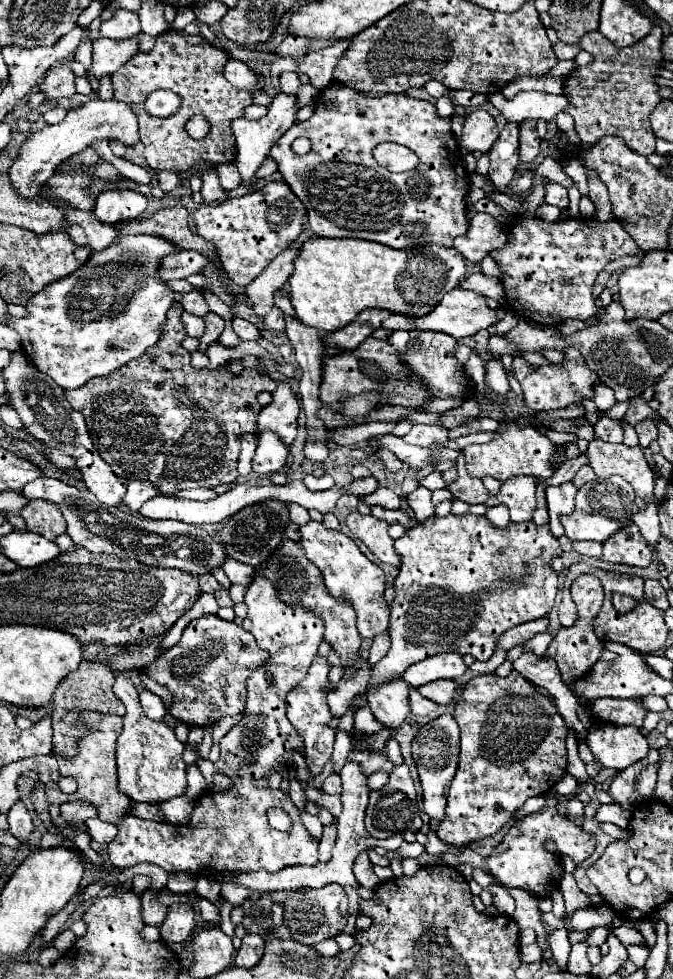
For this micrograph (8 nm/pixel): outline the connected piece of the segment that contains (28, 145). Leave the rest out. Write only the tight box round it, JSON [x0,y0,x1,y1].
[9,101,140,197]

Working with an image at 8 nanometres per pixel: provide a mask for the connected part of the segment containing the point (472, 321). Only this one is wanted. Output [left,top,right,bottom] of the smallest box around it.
[405,287,497,339]

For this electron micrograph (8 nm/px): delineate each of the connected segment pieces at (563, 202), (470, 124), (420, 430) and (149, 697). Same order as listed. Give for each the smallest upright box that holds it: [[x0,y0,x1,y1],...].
[[545,183,569,209],[459,109,497,153],[403,425,449,448],[139,691,165,721]]

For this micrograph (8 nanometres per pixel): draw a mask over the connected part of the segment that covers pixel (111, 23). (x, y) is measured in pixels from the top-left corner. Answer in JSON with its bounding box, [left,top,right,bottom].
[99,9,141,39]

